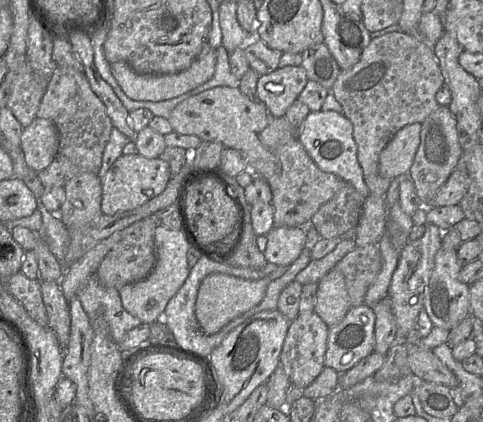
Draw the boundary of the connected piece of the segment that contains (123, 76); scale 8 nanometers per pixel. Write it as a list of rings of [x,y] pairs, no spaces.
[[[207,42],[190,67],[176,74],[138,74],[124,61],[111,63],[110,68],[115,80],[130,99],[158,102],[178,97],[207,82],[214,75],[216,59],[217,49],[212,48]]]

